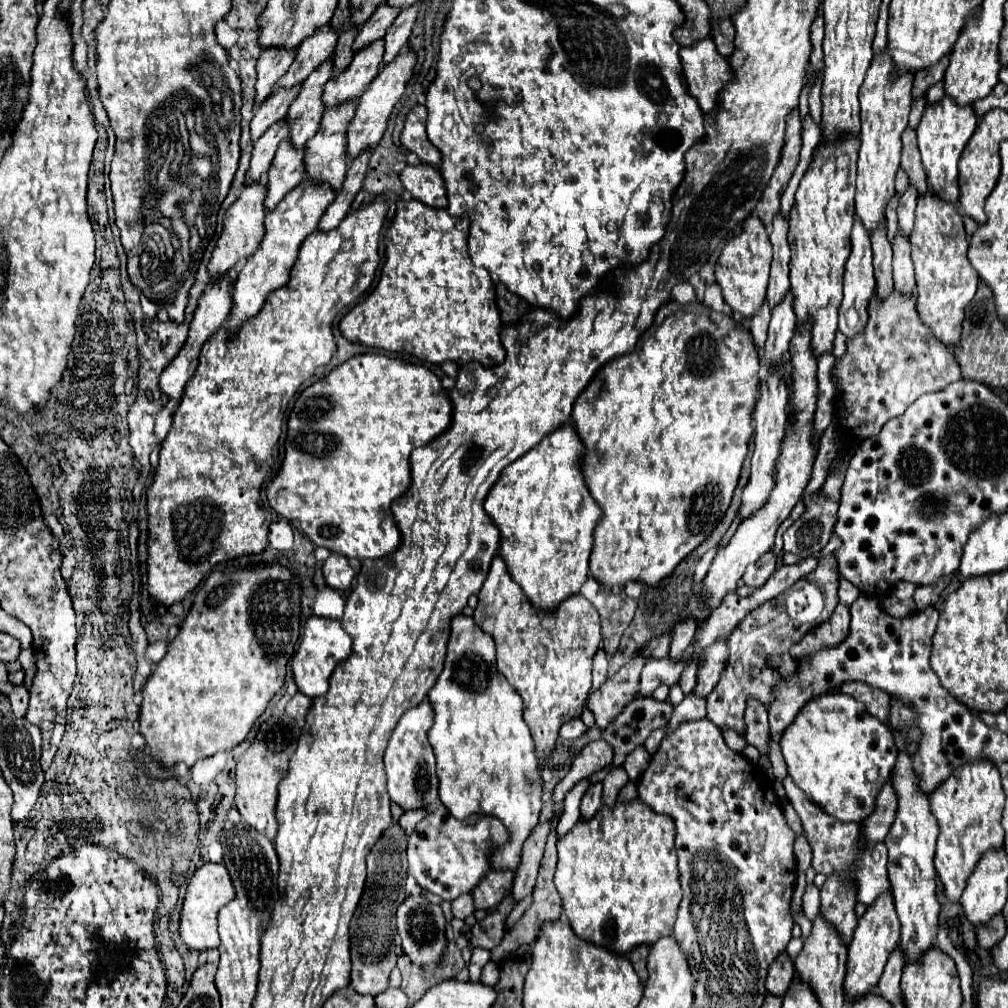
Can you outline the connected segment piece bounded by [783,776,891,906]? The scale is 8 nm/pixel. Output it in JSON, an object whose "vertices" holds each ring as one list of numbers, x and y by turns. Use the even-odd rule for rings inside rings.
{"vertices":[[785,776,783,786,787,790,787,800,791,802,791,806,795,808,795,812,799,814,799,818,803,822,805,838,809,840,809,844,813,848,813,868,819,874,845,876,845,872,847,872,849,878,853,878,853,874,855,874,857,898,865,906,873,904,873,900,877,900,877,894,885,892,885,888,891,888,889,878,887,878,887,848,885,848,885,844,861,848,863,836,861,836,859,824,845,824,845,822,839,822,837,818,829,816,827,812,823,812,819,806,815,806,811,800,807,800,807,796,801,792,801,788,797,788,793,784,793,780,789,776]]}

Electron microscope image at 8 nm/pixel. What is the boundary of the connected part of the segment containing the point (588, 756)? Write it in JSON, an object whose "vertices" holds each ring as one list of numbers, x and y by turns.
{"vertices":[[595,740,595,742,589,742,575,758,569,774,555,786,555,792,553,792,553,800,555,804,561,804,565,794,583,778,591,776,593,772,601,770,603,766,611,764,613,760,613,748,609,748,609,744,605,740]]}

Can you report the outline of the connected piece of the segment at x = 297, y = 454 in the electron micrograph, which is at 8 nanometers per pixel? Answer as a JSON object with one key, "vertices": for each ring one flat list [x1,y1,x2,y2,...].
{"vertices":[[369,352,369,354,359,354,349,358,347,362,343,362,341,366,333,368,327,376,323,376,321,380,317,380,315,384,311,384,309,388,305,388,299,398,293,404,293,410,289,414,289,422,287,422,287,438,285,438,285,458,283,464,279,468,279,472,275,474,275,478,267,484,267,500,269,506,283,516,289,522,299,522,301,530,309,536,309,540,317,546,323,546,331,552,337,552,341,556,347,558,359,558,359,560,367,560,367,558,383,558,385,554,395,552,395,548,401,542,401,534,391,518,391,502,397,500,399,496,403,496,409,490,411,484,411,466,409,466,409,454,415,448,413,444,427,444,429,440,433,440,435,436,439,436,441,432,445,432,445,428,451,422,451,402,447,392,443,390,439,378,427,370,421,364,411,364,403,358,389,358,389,354,377,354,377,352]]}

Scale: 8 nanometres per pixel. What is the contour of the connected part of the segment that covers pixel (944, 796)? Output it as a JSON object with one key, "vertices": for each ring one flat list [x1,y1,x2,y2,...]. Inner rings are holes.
{"vertices":[[975,760,955,768,953,774,943,780,943,784,939,784,929,798,931,812,935,814,941,828,935,850,935,870,945,886,947,898,957,902,981,854,989,848,999,848,1005,838,1001,826,1005,794,1001,788,999,770,991,760]]}

